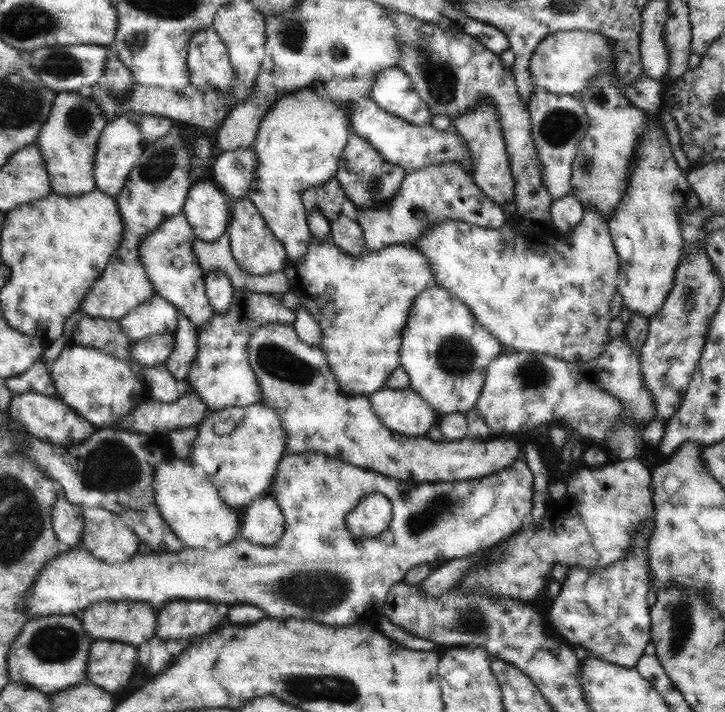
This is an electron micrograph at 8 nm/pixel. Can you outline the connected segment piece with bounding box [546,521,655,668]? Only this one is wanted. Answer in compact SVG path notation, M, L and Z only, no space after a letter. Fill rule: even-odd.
M644 521L641 529L631 538L631 547L616 562L589 571L584 567L568 567L563 585L557 597L550 601L546 616L549 624L556 628L563 640L570 646L581 646L589 656L596 657L612 664L635 667L638 659L644 655L644 648L650 643L651 616L651 568L649 567L649 545L651 532L655 524Z

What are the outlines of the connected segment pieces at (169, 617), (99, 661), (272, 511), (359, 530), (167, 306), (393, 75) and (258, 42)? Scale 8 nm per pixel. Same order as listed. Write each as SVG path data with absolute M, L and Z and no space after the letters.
M178 598L157 611L156 634L162 640L205 635L228 621L227 604Z
M96 640L90 646L87 662L87 682L106 692L126 688L138 664L136 648L122 642Z
M267 493L246 506L239 534L252 546L274 547L285 531L285 518L280 506Z
M374 493L360 502L346 515L345 525L353 536L374 537L391 523L392 505L382 494Z
M155 295L119 318L124 335L128 339L140 340L154 335L176 333L178 326L177 308L165 298Z
M400 67L381 70L371 86L371 99L386 112L416 126L430 124L432 113Z
M234 1L228 5L219 6L214 15L211 27L226 45L230 64L238 76L257 78L257 72L260 70L265 55L267 39L265 19L265 16L256 10L249 1Z

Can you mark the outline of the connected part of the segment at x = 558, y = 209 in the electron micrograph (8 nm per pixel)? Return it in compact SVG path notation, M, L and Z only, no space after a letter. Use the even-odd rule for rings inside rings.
M568 193L552 202L551 226L560 234L570 234L572 228L576 228L582 222L584 212L584 207L578 202L578 199L572 193Z

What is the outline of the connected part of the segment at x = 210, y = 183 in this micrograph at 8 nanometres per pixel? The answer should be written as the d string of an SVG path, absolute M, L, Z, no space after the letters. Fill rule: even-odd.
M212 178L192 184L183 214L196 239L203 242L218 240L228 226L228 204L224 193Z

